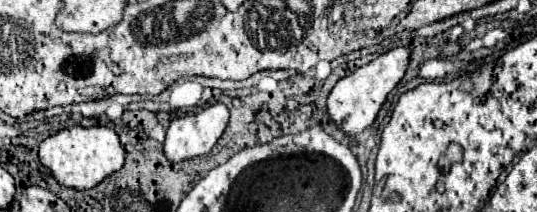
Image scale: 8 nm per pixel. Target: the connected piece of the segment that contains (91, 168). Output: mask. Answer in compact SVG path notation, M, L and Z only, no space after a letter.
M80 127L62 129L56 135L46 137L40 143L40 161L46 165L60 185L72 189L92 189L102 183L108 175L122 169L126 149L120 143L120 137L110 127Z

